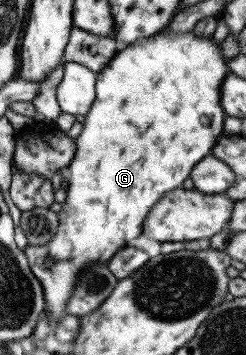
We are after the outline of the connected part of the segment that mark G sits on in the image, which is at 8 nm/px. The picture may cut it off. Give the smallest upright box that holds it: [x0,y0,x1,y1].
[22,31,229,326]

